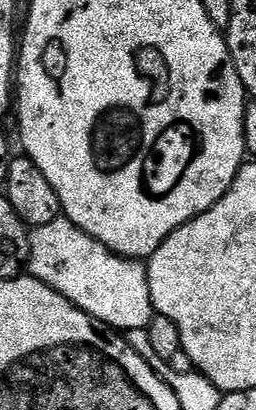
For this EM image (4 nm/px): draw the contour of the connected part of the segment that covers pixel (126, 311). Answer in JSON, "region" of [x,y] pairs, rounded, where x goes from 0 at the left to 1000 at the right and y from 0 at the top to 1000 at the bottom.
{"region":[[[254,532],[207,537],[188,551],[117,566],[113,671],[172,688],[254,739],[293,741],[348,778],[383,780],[477,815],[582,800],[609,768],[570,659],[559,637],[461,624]]]}

